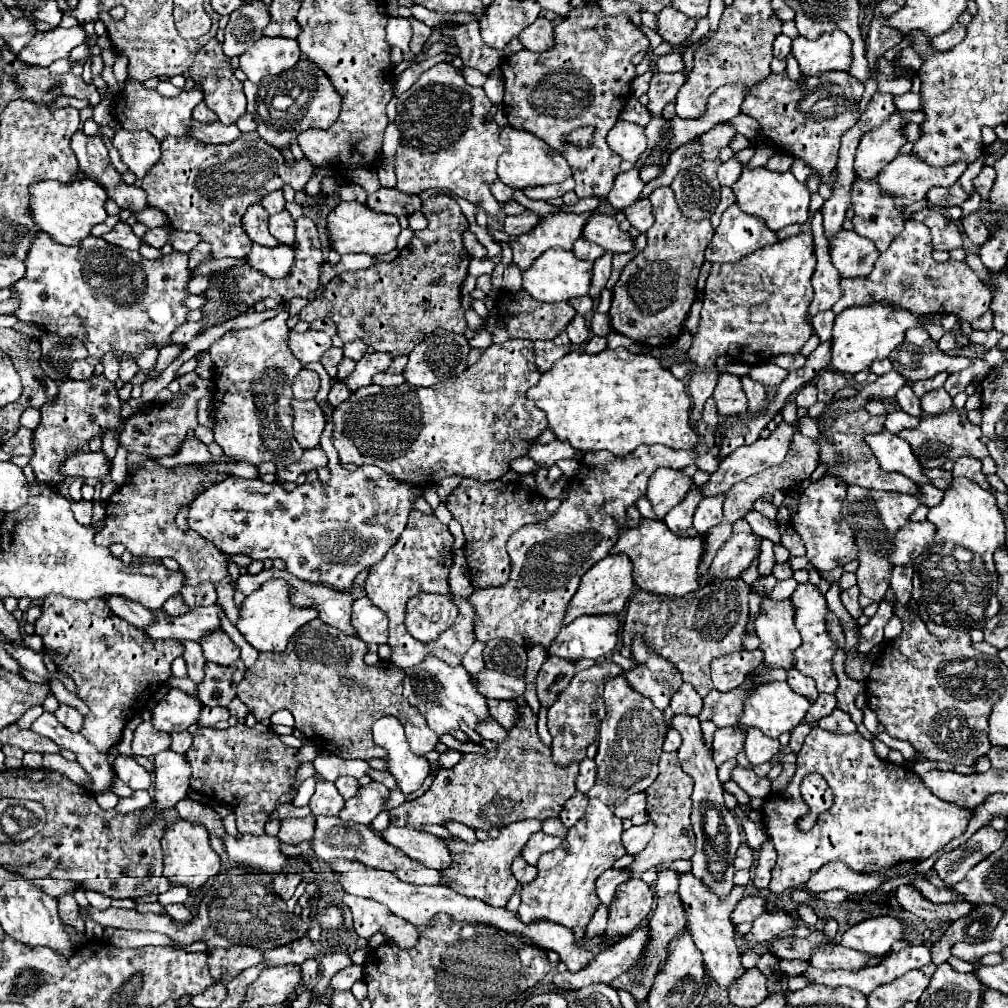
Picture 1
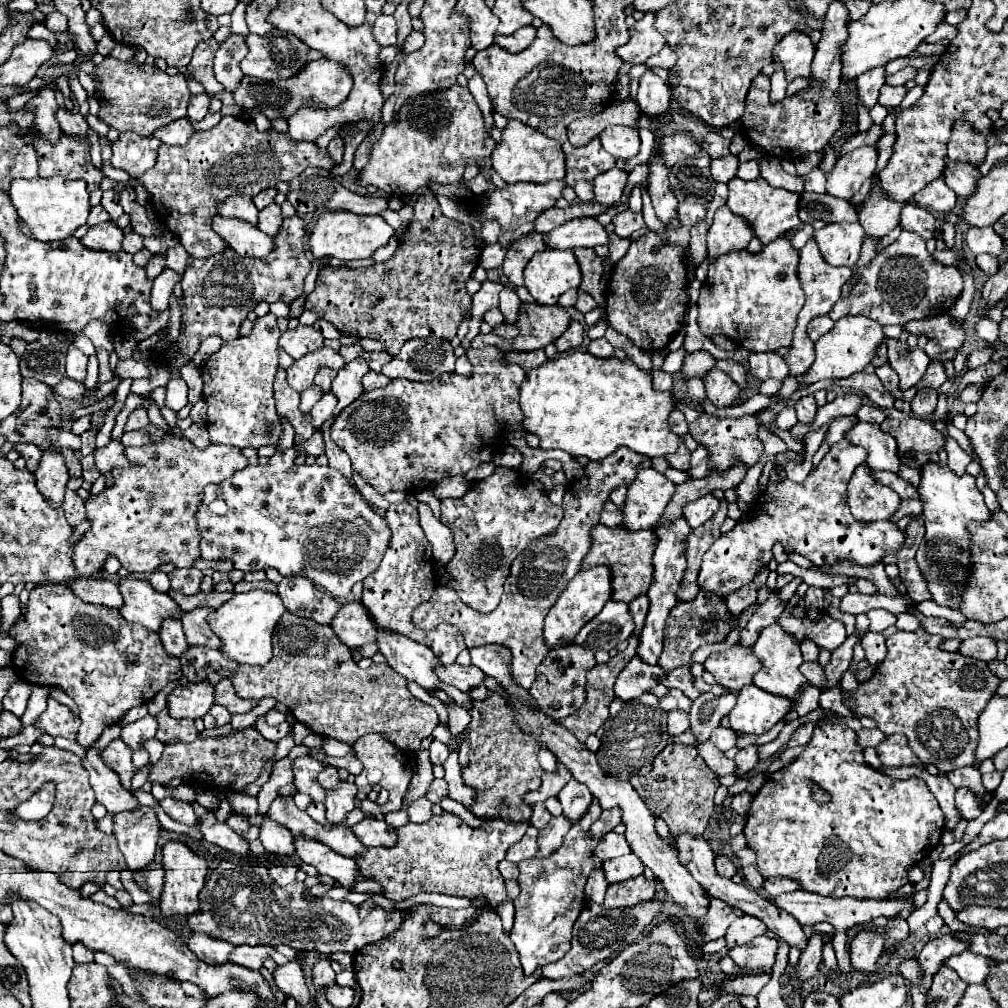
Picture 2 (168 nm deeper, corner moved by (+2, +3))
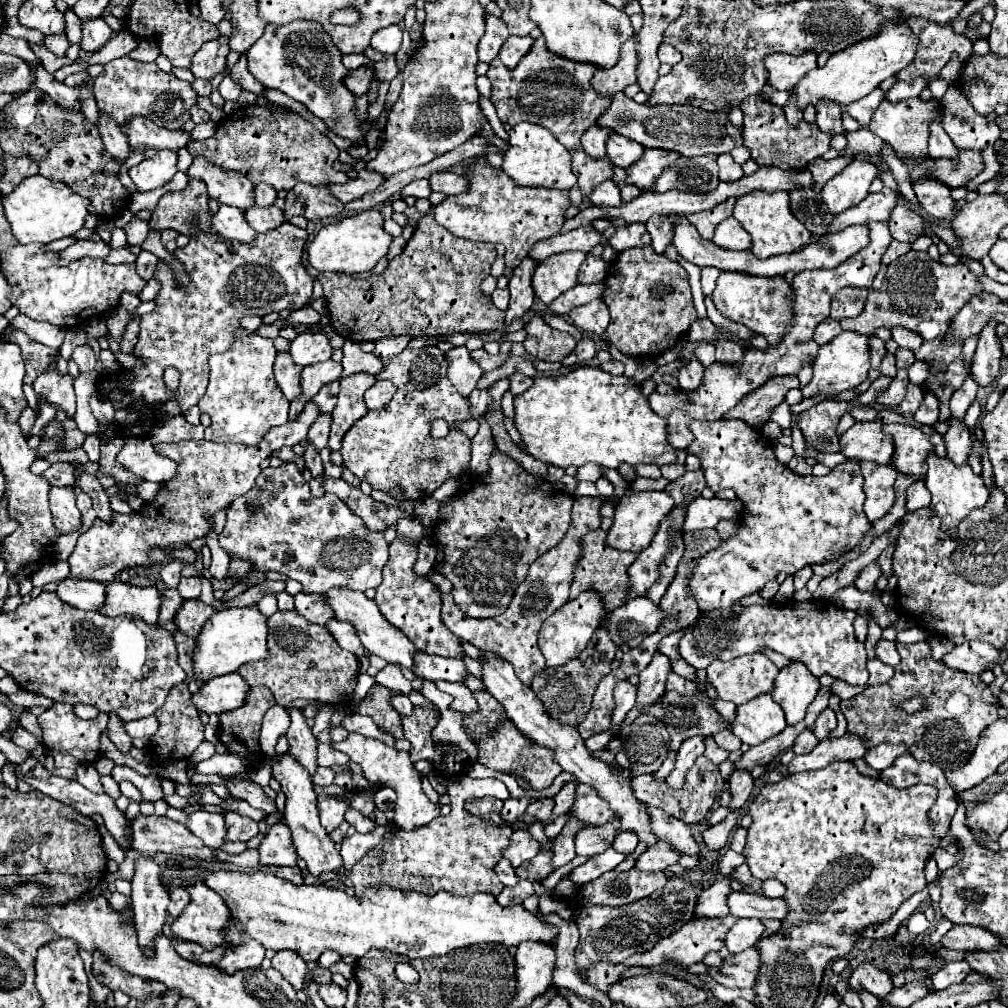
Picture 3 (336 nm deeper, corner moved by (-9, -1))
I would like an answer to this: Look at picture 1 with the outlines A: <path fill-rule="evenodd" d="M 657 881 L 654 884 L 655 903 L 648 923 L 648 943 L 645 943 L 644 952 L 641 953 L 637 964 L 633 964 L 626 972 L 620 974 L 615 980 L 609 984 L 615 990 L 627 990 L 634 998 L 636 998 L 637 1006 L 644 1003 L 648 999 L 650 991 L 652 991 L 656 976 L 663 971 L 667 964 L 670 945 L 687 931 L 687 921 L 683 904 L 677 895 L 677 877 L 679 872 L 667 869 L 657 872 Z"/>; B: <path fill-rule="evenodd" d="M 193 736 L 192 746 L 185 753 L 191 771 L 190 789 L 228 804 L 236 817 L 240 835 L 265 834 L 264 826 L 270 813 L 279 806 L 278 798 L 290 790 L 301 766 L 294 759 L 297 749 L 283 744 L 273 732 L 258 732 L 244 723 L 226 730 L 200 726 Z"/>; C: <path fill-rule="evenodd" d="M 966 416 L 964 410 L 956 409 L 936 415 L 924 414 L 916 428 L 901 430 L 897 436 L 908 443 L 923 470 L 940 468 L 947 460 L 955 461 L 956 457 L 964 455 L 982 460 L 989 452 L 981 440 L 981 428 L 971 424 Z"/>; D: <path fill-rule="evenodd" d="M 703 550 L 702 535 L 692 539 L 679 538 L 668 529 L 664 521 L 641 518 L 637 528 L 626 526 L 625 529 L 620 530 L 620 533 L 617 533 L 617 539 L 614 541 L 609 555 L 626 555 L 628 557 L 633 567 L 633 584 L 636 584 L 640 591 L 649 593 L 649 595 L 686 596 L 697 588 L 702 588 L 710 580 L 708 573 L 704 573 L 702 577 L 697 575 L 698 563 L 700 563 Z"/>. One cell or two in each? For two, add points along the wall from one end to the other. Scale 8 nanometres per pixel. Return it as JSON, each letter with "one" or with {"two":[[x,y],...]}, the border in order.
{"A":"one","B":"one","C":"one","D":"one"}

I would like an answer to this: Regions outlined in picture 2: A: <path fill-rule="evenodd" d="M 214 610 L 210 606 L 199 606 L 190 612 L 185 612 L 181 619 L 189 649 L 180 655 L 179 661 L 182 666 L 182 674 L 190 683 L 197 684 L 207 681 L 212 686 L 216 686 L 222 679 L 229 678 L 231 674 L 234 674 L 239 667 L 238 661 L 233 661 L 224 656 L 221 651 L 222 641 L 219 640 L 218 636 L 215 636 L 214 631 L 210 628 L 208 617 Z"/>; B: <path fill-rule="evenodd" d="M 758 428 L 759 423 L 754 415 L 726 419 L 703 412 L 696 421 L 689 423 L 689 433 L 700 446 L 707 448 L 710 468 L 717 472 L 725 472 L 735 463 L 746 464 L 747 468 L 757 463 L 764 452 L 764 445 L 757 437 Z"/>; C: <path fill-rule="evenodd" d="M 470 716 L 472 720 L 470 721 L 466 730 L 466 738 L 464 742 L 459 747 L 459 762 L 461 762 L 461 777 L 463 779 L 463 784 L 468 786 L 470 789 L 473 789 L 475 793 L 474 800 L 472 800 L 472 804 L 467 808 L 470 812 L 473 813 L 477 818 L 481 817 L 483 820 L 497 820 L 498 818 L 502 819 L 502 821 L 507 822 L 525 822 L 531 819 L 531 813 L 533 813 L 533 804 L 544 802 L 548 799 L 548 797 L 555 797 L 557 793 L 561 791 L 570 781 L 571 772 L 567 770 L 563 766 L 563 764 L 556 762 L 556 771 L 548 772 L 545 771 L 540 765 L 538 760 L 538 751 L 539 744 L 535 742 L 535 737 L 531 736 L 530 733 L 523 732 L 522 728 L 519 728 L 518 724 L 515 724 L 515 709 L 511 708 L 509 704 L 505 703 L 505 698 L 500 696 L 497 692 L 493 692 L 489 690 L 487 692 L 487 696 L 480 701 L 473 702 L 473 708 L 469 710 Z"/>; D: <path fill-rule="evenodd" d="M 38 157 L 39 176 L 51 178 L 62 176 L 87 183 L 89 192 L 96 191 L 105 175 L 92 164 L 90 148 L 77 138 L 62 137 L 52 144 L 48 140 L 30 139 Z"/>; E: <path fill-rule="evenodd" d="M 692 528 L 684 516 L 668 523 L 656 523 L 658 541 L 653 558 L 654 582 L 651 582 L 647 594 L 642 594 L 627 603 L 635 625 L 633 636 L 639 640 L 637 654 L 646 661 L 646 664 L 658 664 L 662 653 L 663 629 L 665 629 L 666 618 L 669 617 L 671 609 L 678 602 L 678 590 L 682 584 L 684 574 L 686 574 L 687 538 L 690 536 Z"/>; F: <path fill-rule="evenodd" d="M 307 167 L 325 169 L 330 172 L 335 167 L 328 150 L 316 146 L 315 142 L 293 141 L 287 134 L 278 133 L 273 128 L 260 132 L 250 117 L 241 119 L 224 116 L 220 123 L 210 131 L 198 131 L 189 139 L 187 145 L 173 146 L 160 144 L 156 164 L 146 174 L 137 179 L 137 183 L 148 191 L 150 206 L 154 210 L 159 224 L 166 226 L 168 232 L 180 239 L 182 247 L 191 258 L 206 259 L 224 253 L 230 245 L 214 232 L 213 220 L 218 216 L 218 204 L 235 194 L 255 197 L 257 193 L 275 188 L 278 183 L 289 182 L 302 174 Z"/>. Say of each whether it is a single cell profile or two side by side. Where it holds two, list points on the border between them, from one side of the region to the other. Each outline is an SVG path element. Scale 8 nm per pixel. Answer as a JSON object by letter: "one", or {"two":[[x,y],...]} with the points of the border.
{"A":{"two":[[189,646],[205,645],[220,650]]},"B":"one","C":{"two":[[545,771],[541,775],[539,785],[524,797],[527,803],[532,804]]},"D":"one","E":{"two":[[647,594],[648,608],[638,638]]},"F":"one"}

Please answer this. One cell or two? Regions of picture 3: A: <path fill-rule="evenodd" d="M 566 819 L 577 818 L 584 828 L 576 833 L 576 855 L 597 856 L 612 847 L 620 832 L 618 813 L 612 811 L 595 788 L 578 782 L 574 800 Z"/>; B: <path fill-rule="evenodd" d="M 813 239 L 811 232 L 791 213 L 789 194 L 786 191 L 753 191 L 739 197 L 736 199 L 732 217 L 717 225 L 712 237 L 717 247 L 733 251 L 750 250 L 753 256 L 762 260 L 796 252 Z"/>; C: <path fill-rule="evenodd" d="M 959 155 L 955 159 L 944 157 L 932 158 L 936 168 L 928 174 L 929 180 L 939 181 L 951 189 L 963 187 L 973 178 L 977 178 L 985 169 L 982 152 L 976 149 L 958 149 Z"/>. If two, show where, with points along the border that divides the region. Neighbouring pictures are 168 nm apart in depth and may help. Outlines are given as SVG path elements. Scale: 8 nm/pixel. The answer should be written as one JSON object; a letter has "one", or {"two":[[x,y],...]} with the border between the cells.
{"A":{"two":[[617,819],[612,819],[599,826],[584,827]]},"B":{"two":[[732,215],[749,235],[751,241],[750,249]]},"C":"one"}

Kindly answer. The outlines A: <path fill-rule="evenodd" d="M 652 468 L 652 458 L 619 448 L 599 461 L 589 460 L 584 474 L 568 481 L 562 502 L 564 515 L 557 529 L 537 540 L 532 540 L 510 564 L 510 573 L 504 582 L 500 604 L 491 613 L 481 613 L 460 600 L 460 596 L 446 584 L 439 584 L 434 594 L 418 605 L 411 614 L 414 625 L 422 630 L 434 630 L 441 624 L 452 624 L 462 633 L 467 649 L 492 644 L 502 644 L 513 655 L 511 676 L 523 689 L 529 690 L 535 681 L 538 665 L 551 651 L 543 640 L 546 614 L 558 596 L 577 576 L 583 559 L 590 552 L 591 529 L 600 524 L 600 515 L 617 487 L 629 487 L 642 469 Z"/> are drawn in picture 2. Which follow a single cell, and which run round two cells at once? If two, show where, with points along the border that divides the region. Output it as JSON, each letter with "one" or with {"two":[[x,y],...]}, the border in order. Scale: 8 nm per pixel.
{"A":"one"}

